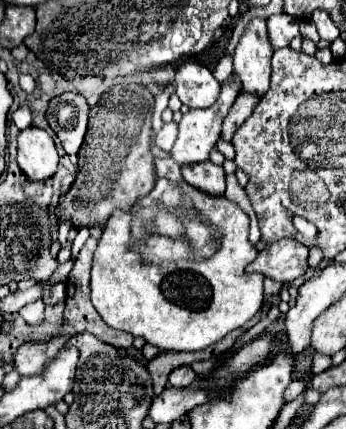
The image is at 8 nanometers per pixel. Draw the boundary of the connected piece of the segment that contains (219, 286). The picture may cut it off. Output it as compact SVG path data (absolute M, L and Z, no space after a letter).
M204 194L202 202L196 198L196 216L214 218L214 214L224 214L224 230L222 230L222 244L220 248L202 262L186 260L182 264L150 264L144 262L142 254L130 248L130 212L114 212L110 220L104 226L104 234L98 242L98 248L94 252L94 264L92 264L92 280L90 280L90 296L92 304L102 316L102 320L116 328L130 332L132 336L144 338L148 344L156 346L162 352L198 352L204 350L216 342L220 342L228 332L244 326L248 320L252 320L258 310L262 308L262 274L246 274L244 268L258 256L258 250L248 240L248 216L244 210L240 210L234 202L226 198L210 198Z

